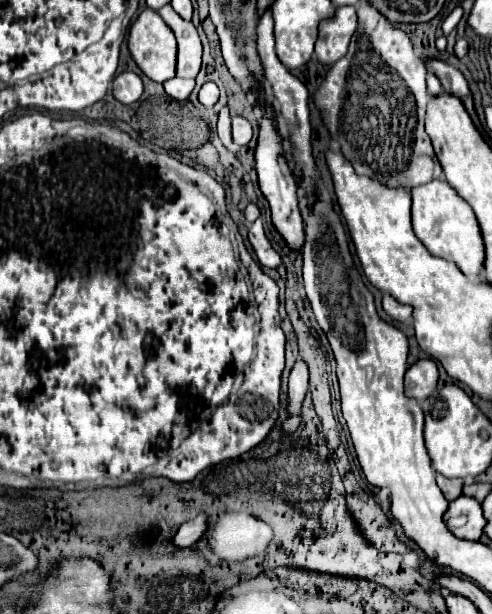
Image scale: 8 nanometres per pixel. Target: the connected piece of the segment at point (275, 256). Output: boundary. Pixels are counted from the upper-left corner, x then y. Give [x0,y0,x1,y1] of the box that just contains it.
[248,218,282,268]

